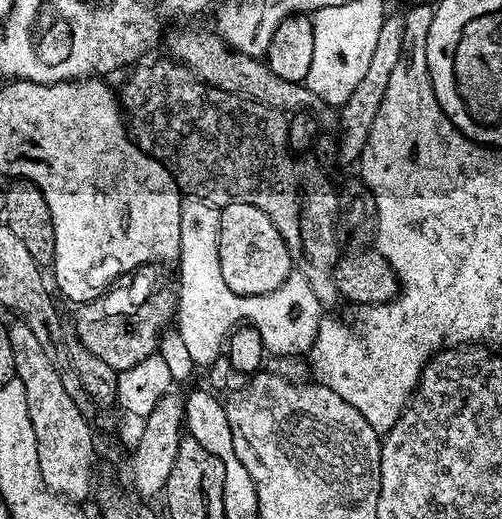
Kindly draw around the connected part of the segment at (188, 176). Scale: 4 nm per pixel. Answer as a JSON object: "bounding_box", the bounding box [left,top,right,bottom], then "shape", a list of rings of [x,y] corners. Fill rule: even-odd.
{"bounding_box":[118,58,342,309],"shape":[[[171,58],[163,59],[133,67],[127,73],[124,89],[118,92],[127,127],[136,144],[150,158],[170,170],[184,196],[202,198],[217,206],[234,202],[258,206],[258,210],[274,222],[278,234],[282,234],[282,242],[286,242],[286,250],[290,250],[295,271],[306,276],[322,308],[335,309],[332,307],[342,300],[335,277],[336,265],[342,255],[342,245],[336,237],[336,211],[340,209],[340,198],[337,185],[328,181],[329,173],[312,158],[295,160],[296,156],[289,154],[284,160],[284,150],[289,147],[289,117],[285,113],[268,104],[249,100],[247,96],[235,96],[201,84],[183,64]]]}

